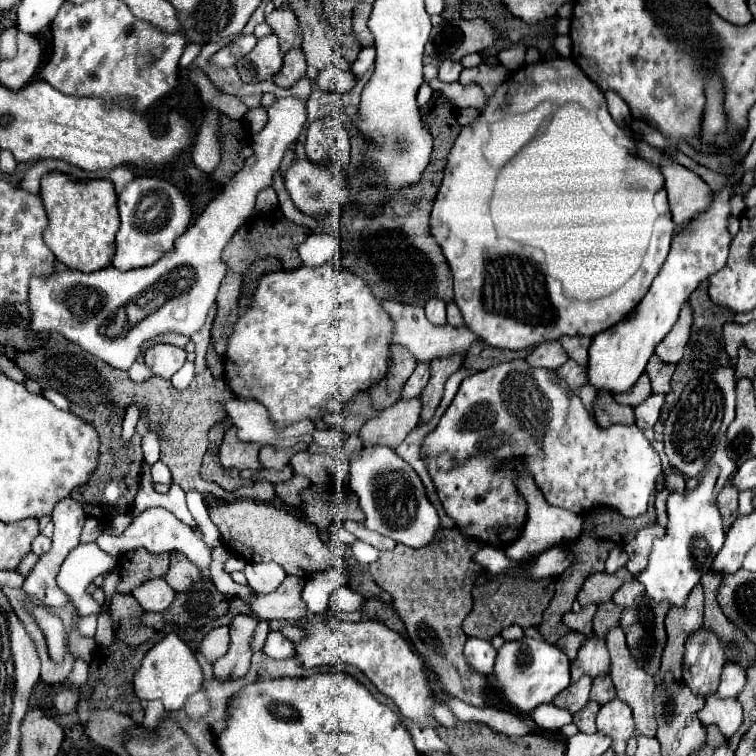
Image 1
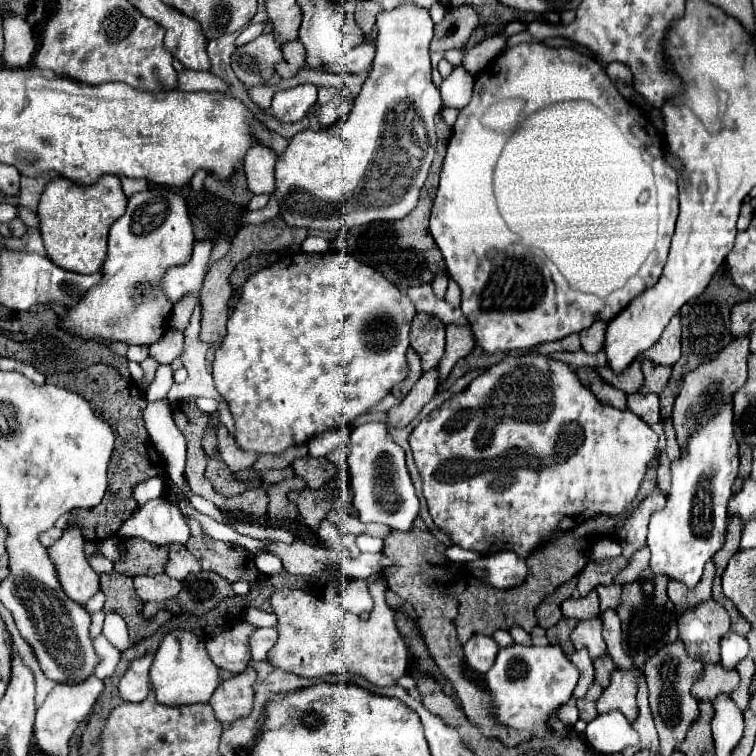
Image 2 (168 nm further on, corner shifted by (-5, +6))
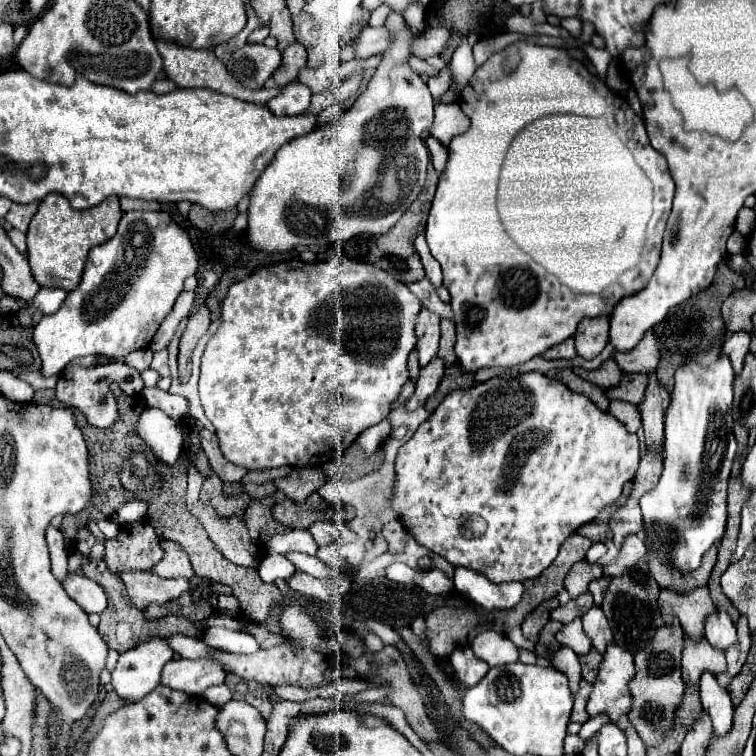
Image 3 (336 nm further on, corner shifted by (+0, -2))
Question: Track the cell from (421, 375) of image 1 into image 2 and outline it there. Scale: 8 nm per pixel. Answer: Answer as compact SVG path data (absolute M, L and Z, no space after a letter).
M416 315L410 327L410 345L422 359L422 371L430 371L444 355L444 327L436 317Z

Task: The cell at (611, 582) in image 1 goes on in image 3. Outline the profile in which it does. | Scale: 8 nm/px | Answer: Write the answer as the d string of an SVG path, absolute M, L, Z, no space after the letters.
M577 561L577 565L573 565L573 569L569 569L567 577L565 577L565 589L569 591L571 599L575 599L577 595L587 591L589 581L599 579L603 575L603 565L599 563L589 563L589 561Z

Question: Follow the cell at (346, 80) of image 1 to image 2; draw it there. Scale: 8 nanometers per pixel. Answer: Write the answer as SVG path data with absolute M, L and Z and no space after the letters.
M364 41L362 45L354 47L348 55L342 57L342 69L344 73L362 73L372 65L374 59L374 45Z

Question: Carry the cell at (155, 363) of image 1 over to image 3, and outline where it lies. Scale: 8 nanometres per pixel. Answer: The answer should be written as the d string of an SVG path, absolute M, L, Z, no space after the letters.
M129 211L119 221L119 231L113 239L91 249L83 269L81 283L67 295L63 309L69 315L61 315L61 307L53 315L43 315L39 325L33 329L33 343L41 355L41 375L51 377L61 373L69 361L85 355L113 355L123 359L135 349L149 347L161 321L171 311L177 295L183 291L183 283L197 271L197 253L187 233L169 217L159 211Z

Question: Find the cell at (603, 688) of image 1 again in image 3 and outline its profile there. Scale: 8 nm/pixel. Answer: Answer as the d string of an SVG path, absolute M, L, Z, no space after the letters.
M591 649L591 653L587 653L585 657L579 657L581 659L581 673L583 673L583 679L593 683L597 679L597 671L599 671L599 663L601 663L601 653L597 653L597 649Z

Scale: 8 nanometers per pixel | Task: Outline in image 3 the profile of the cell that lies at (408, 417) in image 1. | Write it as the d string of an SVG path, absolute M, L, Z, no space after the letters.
M433 357L425 367L421 367L421 375L417 379L417 389L413 393L413 397L407 401L407 407L413 411L419 405L423 405L427 401L427 397L431 397L439 385L439 381L443 379L443 359L441 357Z

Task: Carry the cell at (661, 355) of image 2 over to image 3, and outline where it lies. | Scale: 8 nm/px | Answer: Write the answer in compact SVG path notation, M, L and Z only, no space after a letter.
M653 331L645 333L637 347L629 351L613 351L613 359L623 373L653 373L659 363L659 349Z

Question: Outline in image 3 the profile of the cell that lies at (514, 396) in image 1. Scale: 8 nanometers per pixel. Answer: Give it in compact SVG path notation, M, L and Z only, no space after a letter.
M521 373L521 375L499 375L485 383L473 385L469 389L457 389L449 393L441 405L433 411L433 415L419 425L413 437L399 449L395 463L395 489L391 495L391 509L399 515L403 527L419 541L419 545L429 551L445 557L453 567L467 567L477 573L483 573L493 583L505 581L527 581L535 579L541 571L545 571L559 553L563 541L575 533L581 525L593 521L597 513L619 499L621 489L627 481L633 479L639 467L641 445L637 435L625 431L625 427L609 413L603 413L589 401L587 397L573 393L567 385L557 379L545 377L543 373Z

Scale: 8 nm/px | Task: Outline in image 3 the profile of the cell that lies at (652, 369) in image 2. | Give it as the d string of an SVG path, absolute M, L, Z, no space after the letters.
M625 373L619 381L617 387L607 389L607 397L609 399L621 399L627 403L637 405L639 401L643 401L645 395L645 387L647 387L647 375L629 375Z

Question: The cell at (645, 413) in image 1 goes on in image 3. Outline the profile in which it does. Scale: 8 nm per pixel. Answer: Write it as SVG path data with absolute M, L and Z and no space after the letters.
M611 401L609 415L613 415L617 421L621 421L629 433L635 433L641 427L641 415L637 411L637 405L631 405L625 401Z

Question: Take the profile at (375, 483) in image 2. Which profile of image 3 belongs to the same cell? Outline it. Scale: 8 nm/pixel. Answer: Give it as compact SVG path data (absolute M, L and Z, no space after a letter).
M383 419L381 423L365 429L365 431L357 437L357 443L359 443L367 453L373 453L373 451L377 451L377 449L381 447L381 443L389 437L389 433L391 433L391 423L389 423L389 419Z

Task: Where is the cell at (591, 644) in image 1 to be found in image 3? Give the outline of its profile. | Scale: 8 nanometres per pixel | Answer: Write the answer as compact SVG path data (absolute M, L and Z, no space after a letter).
M575 617L573 623L563 625L563 629L555 635L555 639L557 639L561 645L573 649L577 655L585 655L585 653L589 653L589 649L591 649L591 641L589 641L589 637L585 635L579 617Z

